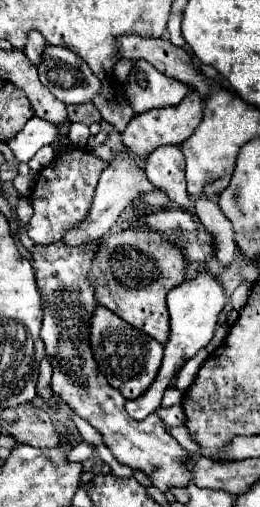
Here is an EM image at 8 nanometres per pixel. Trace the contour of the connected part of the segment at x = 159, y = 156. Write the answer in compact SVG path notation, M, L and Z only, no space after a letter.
M159 146L145 160L147 178L167 192L167 196L179 206L189 208L191 198L185 184L185 158L179 146Z

